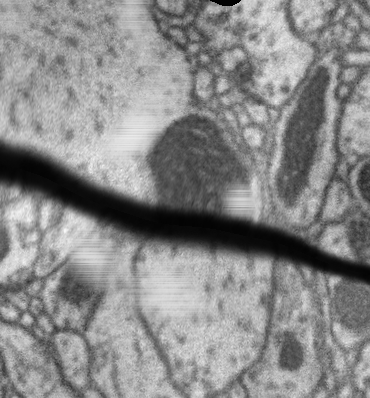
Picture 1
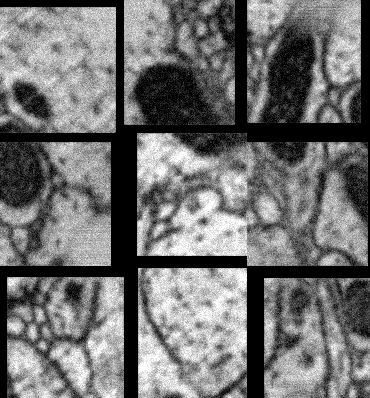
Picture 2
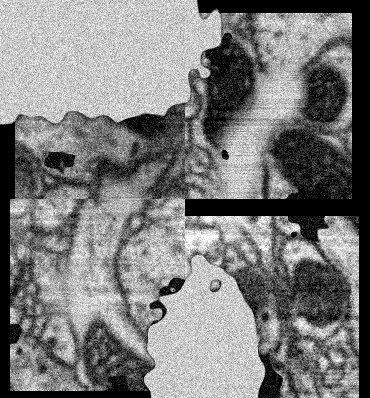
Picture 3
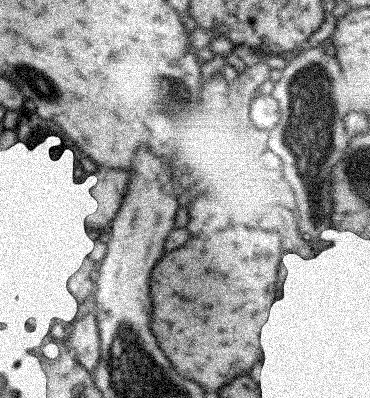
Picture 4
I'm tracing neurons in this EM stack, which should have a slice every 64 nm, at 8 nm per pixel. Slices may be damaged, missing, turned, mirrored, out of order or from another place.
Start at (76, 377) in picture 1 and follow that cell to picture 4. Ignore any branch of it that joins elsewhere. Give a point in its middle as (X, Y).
(85, 346)

